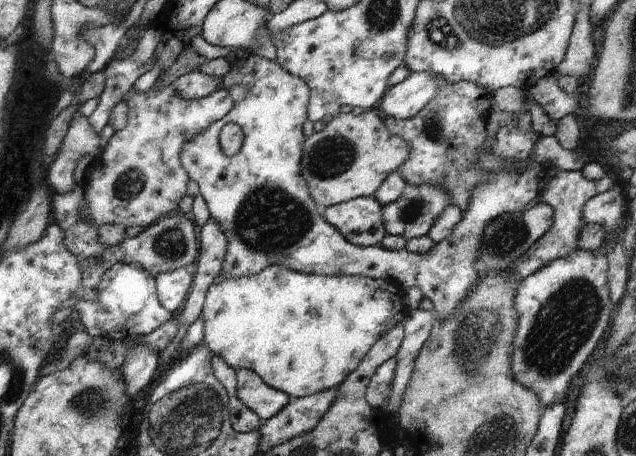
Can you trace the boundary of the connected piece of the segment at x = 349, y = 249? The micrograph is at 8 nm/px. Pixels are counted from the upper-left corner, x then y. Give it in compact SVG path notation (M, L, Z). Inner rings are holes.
M250 55L246 60L245 64L241 66L241 68L231 68L224 77L219 78L219 86L224 87L225 89L233 88L233 86L249 86L249 92L247 92L247 96L245 96L245 100L241 100L239 104L234 104L233 108L230 110L229 114L226 114L221 120L215 122L215 124L211 124L207 130L203 130L201 134L195 136L195 138L191 138L185 146L183 146L181 152L181 162L183 163L183 168L187 171L189 178L194 182L197 182L199 186L200 195L203 197L203 200L207 203L209 212L212 216L212 219L219 224L219 228L221 228L221 232L225 234L227 239L227 256L225 256L225 262L223 262L223 270L221 270L219 276L217 277L218 280L221 278L239 278L241 276L251 276L254 274L259 274L259 272L263 272L265 268L269 268L269 266L280 264L285 268L285 270L293 270L293 272L301 272L301 274L316 274L317 276L362 276L365 278L373 279L383 279L383 280L390 280L391 282L395 282L399 286L402 286L404 289L406 288L420 288L423 296L425 298L429 298L433 303L433 308L435 308L438 312L437 319L447 320L453 312L455 312L455 308L459 306L459 304L463 304L463 300L467 298L467 295L472 291L474 286L477 284L478 278L482 275L480 267L477 267L479 261L479 248L481 248L481 238L483 238L483 230L487 228L487 224L489 222L493 222L495 218L499 218L501 214L513 214L513 212L523 211L523 208L531 202L531 200L538 200L539 199L539 192L540 190L540 183L542 182L542 175L546 172L544 169L544 165L541 164L533 164L531 160L529 160L529 156L531 156L531 150L533 150L533 146L535 143L540 140L541 135L533 128L531 128L531 114L528 112L513 112L513 118L517 118L517 126L499 126L497 128L497 132L495 132L495 144L491 146L491 153L493 153L497 158L503 158L505 160L505 164L515 163L515 166L521 166L519 170L513 166L511 170L509 170L509 166L505 168L505 170L499 170L499 172L493 172L493 174L489 174L489 178L487 178L487 182L483 182L483 184L477 184L475 188L473 188L473 192L471 192L471 198L469 198L469 208L465 210L465 212L461 212L461 222L457 224L455 228L453 228L453 232L442 240L441 242L435 243L435 246L426 253L410 253L406 248L403 250L399 250L399 252L393 252L383 248L382 246L375 245L371 247L361 247L357 246L348 240L343 238L343 234L337 230L337 228L333 228L331 224L327 222L322 216L322 210L319 209L318 204L311 198L311 194L308 190L307 182L302 177L301 174L301 157L303 152L303 147L305 144L306 136L303 134L303 124L306 120L308 120L308 104L310 101L310 94L311 90L309 90L309 86L301 80L301 78L293 76L290 72L287 72L284 68L279 66L278 62L271 62L271 60L260 57L259 55ZM229 122L235 122L235 124L239 124L244 132L244 141L241 146L239 152L237 152L234 156L226 156L223 151L221 151L221 146L219 145L219 132L221 132L221 128L228 124Z

